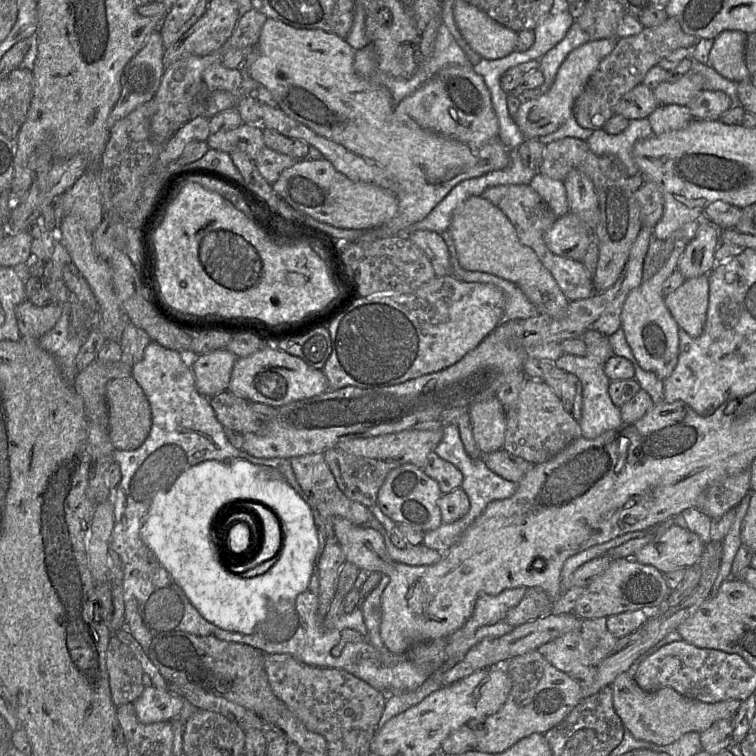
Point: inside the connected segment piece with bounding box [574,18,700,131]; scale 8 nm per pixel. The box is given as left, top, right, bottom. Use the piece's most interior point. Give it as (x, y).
(633, 56)

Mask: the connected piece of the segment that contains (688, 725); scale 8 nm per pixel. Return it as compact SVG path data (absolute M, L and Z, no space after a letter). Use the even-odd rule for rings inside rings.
M626 672L617 676L610 687L613 693L613 707L625 729L637 740L657 745L669 745L686 733L702 733L719 720L733 718L741 704L737 700L705 703L683 696L670 687L647 692Z

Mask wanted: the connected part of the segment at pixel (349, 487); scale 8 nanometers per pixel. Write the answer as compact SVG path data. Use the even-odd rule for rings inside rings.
M443 428L428 430L405 430L397 433L381 435L377 437L353 439L338 443L322 454L331 471L338 489L350 500L371 507L376 504L378 491L386 475L394 468L413 464L418 468L423 468L429 453L433 452L443 436Z

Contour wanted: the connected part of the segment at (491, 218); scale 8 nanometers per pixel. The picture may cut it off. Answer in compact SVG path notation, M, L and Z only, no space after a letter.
M481 196L466 199L456 210L447 229L454 241L460 266L469 271L493 274L517 285L538 314L565 316L569 300L535 252L523 245L504 212Z

